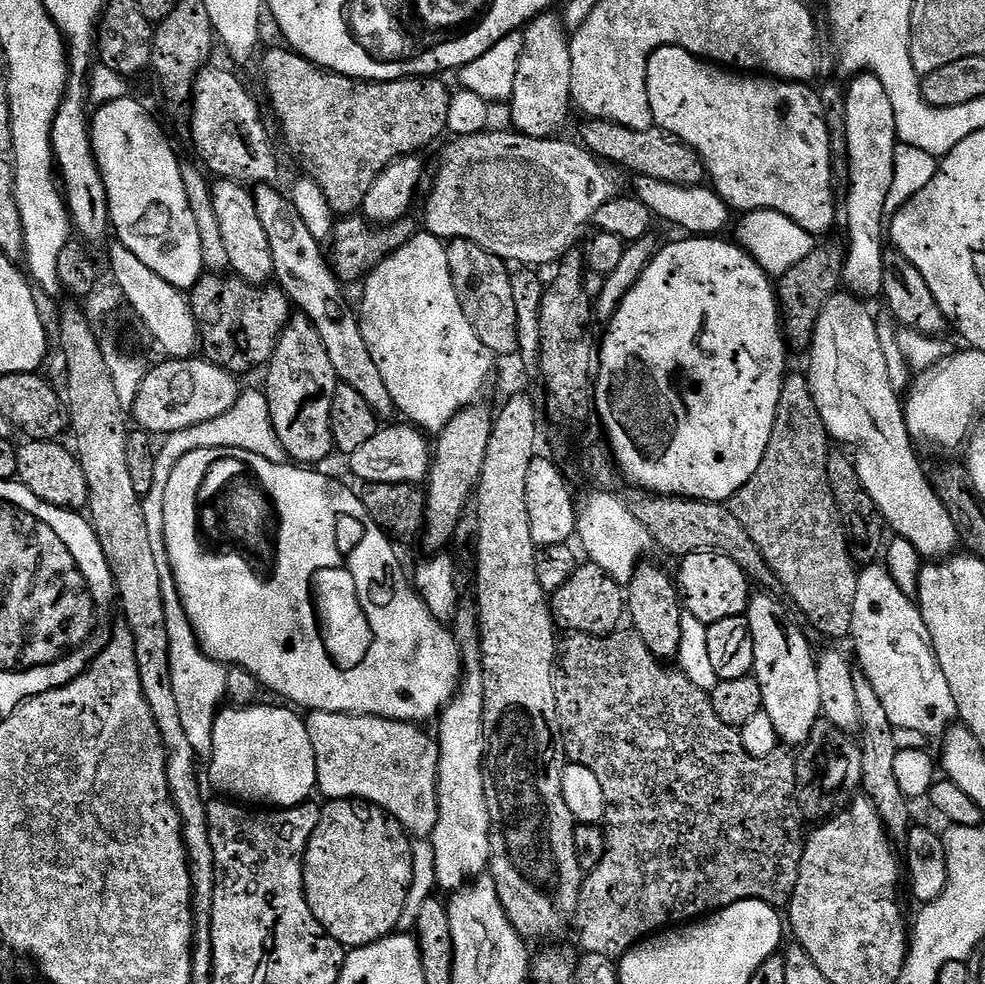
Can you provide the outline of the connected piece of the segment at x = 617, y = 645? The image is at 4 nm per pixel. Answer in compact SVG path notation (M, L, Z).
M617 630L611 636L587 636L577 632L565 637L558 644L558 675L555 677L556 705L564 741L563 755L571 763L594 770L594 778L602 782L602 794L606 801L603 823L606 825L608 849L604 851L602 862L598 862L596 869L584 877L574 921L574 932L580 935L583 951L619 958L625 956L641 940L669 926L695 921L743 900L761 900L777 910L787 906L798 882L806 839L806 824L796 801L796 756L780 746L766 754L766 758L754 758L746 754L739 731L726 726L726 722L722 722L722 718L714 714L711 695L692 684L686 673L675 672L672 666L650 654L650 650L646 650L646 642L642 642L642 638L631 631Z

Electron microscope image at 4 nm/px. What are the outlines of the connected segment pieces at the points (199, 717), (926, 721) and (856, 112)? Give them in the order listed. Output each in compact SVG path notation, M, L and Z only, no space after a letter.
M245 389L235 406L227 411L226 414L220 415L218 418L211 419L208 425L199 424L198 426L190 426L186 430L178 430L171 433L167 437L168 440L156 454L154 462L154 483L150 486L150 494L146 494L142 499L142 515L146 518L146 530L150 537L150 551L154 554L154 559L158 562L158 578L162 582L162 602L166 606L166 634L170 637L170 674L174 678L174 694L178 698L178 710L182 714L182 727L186 729L186 738L190 738L190 746L194 746L194 754L197 761L207 762L212 759L212 751L214 750L214 722L216 716L220 713L222 705L225 703L227 694L227 674L228 668L221 664L218 660L212 660L204 653L204 649L200 647L198 638L192 629L190 618L184 609L184 603L180 597L180 591L176 589L176 579L172 573L170 566L170 558L166 550L166 542L164 541L164 527L166 526L166 514L164 513L164 495L166 494L166 486L170 482L170 474L174 470L176 463L186 454L190 454L194 450L202 449L242 449L247 453L258 454L259 457L266 458L267 461L275 464L282 464L287 461L285 448L278 442L277 435L274 434L272 416L269 414L269 402L267 395L260 389Z
M899 538L893 541L886 548L889 573L880 562L859 569L850 640L856 643L854 660L859 671L864 672L870 686L874 686L874 694L878 694L890 722L896 727L896 750L926 750L927 736L942 735L948 723L957 719L956 703L954 694L950 694L950 682L946 682L946 674L942 674L942 666L938 666L938 658L928 642L919 603L904 593L916 592L921 561L910 542Z
M860 74L847 85L844 105L846 106L846 142L848 143L848 197L843 197L842 212L848 215L848 240L844 253L843 287L853 296L865 302L883 297L883 258L886 251L886 216L889 211L886 198L890 194L890 185L894 182L894 158L898 137L894 122L894 106L890 106L890 97L886 94L882 82L867 74Z

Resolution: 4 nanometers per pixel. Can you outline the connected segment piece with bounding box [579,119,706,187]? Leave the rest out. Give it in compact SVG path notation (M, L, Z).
M589 119L587 123L581 130L579 139L583 147L605 165L617 164L618 167L632 172L633 177L656 178L661 182L676 183L678 186L694 187L705 183L706 173L700 156L689 144L684 144L676 136L661 132L655 126L646 130L630 130L608 120Z

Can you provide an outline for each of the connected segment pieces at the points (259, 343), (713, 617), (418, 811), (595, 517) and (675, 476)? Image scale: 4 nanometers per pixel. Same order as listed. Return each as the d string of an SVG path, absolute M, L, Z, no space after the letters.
M205 274L190 290L190 303L196 324L200 327L200 343L203 359L225 368L227 372L241 374L251 368L267 365L278 346L282 330L294 315L294 305L278 286L248 284L245 280L231 278L224 274Z
M695 552L679 557L678 564L680 569L674 572L674 579L683 611L691 619L693 616L701 620L701 625L707 626L722 622L722 618L734 618L747 613L750 581L734 558L726 558L726 554L721 552Z
M314 712L306 716L310 746L314 746L316 759L316 786L325 801L363 800L365 804L377 804L382 811L404 827L404 831L416 838L431 837L438 822L438 788L440 775L440 746L423 732L423 727L406 720L387 720L377 716L359 716L345 712Z
M592 490L592 493L581 503L576 517L576 536L580 540L579 547L591 563L596 564L610 578L614 578L621 586L626 586L634 578L636 569L640 567L648 551L654 545L646 526L634 518L627 503L619 500L619 495L603 490Z
M682 238L657 251L656 256L646 266L642 278L622 298L618 310L607 321L608 333L602 336L598 348L598 371L594 376L594 412L600 416L604 427L606 443L612 450L619 475L632 483L631 487L658 496L685 496L691 500L714 500L727 502L758 470L766 446L770 446L770 434L774 430L774 418L778 410L778 398L782 394L784 377L790 357L790 349L780 326L780 305L776 303L776 289L773 277L758 266L753 256L749 256L739 243L727 244L724 238Z

